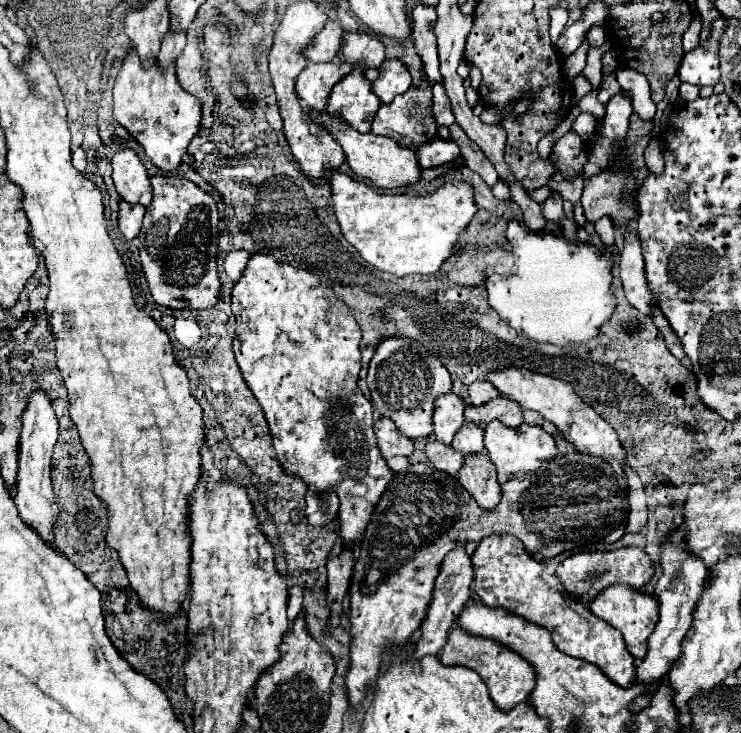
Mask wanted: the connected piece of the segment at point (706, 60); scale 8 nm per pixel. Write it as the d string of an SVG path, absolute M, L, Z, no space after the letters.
M720 17L712 25L712 39L702 47L694 49L692 53L684 55L684 61L678 69L680 81L688 81L694 85L714 85L720 81L720 71L718 71L718 57L716 57L716 45L718 37L724 29L724 19Z

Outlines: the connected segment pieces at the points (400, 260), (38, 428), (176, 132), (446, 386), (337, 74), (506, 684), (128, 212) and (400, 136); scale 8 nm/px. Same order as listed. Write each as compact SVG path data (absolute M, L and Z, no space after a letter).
M336 171L330 173L330 183L332 207L346 241L354 245L370 265L398 277L408 273L438 273L442 263L452 257L458 235L478 211L474 187L460 179L444 183L428 195L378 193L366 183Z
M34 391L28 407L22 415L22 439L20 439L20 455L18 455L18 481L16 481L16 507L20 517L28 521L46 541L54 543L54 533L52 525L58 515L58 507L54 503L54 493L52 493L52 483L50 483L50 457L52 457L52 447L58 437L58 419L54 415L54 409L50 405L50 399L42 391Z
M134 49L128 51L128 55L122 61L120 73L114 83L114 119L144 147L150 161L162 169L162 171L174 171L180 161L186 155L186 147L192 141L192 137L198 131L200 125L200 101L194 101L194 95L186 93L176 79L176 63L170 63L168 67L160 67L154 63L152 67L144 67L136 55Z
M390 337L378 345L370 361L368 389L374 409L380 415L390 417L406 437L418 439L432 435L434 401L452 389L452 379L436 355L428 353L426 349L422 353L422 347L418 347L412 339Z
M332 61L332 63L308 63L306 69L296 79L296 93L306 103L306 107L324 111L330 91L340 77L344 77L352 65Z
M452 627L448 631L448 641L440 653L440 661L444 665L464 665L464 667L474 669L486 683L494 705L502 711L510 711L512 707L522 703L534 689L534 669L526 659L522 659L518 653L510 651L508 647L496 641L472 637L458 627Z
M120 201L118 209L118 227L126 239L134 239L140 233L140 223L144 217L142 205L132 205L126 201Z
M410 87L406 93L396 95L392 103L382 105L372 121L370 131L374 135L386 135L398 141L402 147L416 149L420 143L436 137L436 121L432 115L432 91L428 87Z

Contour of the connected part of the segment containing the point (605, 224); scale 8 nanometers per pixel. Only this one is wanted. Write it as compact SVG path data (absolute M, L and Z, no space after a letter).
M602 217L594 223L596 231L600 233L600 239L604 245L614 245L614 223L608 217Z

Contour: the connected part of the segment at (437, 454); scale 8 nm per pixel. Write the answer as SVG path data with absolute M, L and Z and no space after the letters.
M428 441L426 455L436 469L440 469L448 475L456 475L460 471L460 467L464 465L464 457L460 457L460 453L456 453L452 447L436 445L436 441Z

